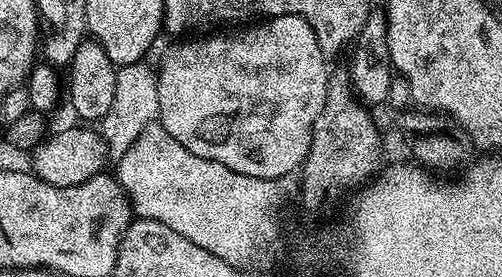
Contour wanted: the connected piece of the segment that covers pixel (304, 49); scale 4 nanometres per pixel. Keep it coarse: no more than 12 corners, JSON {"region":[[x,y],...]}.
{"region":[[310,22],[188,38],[158,122],[250,178],[304,163],[330,68]]}

